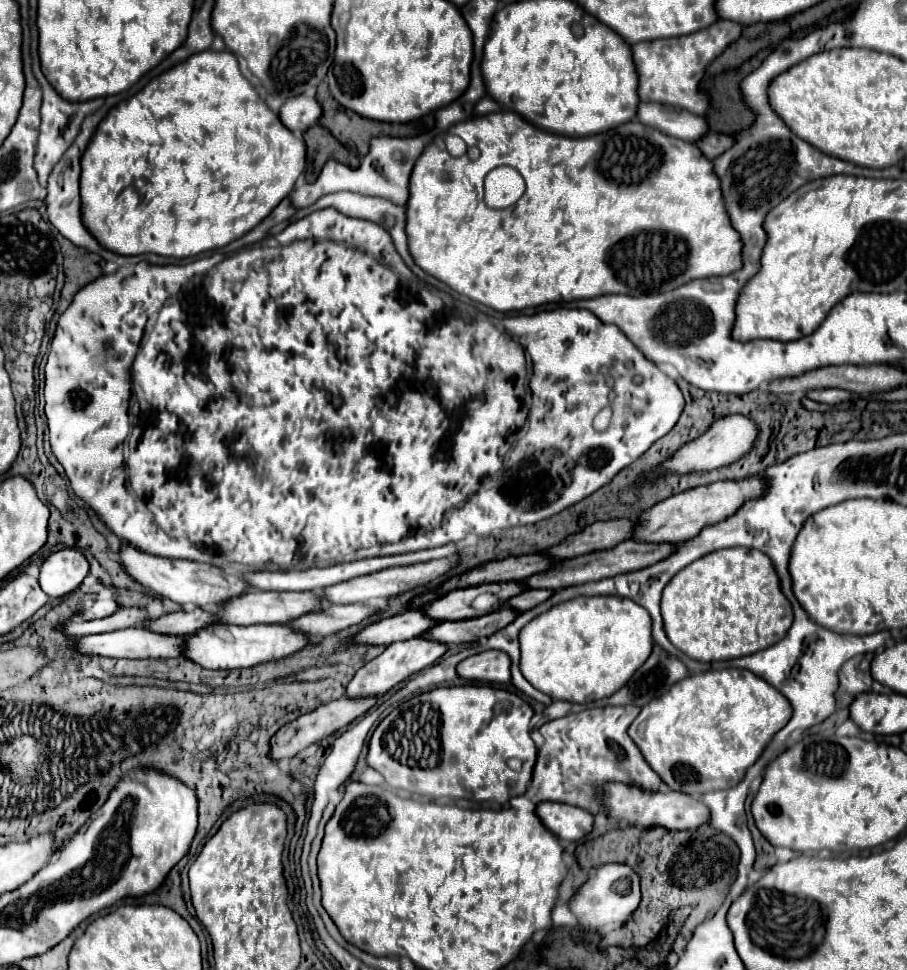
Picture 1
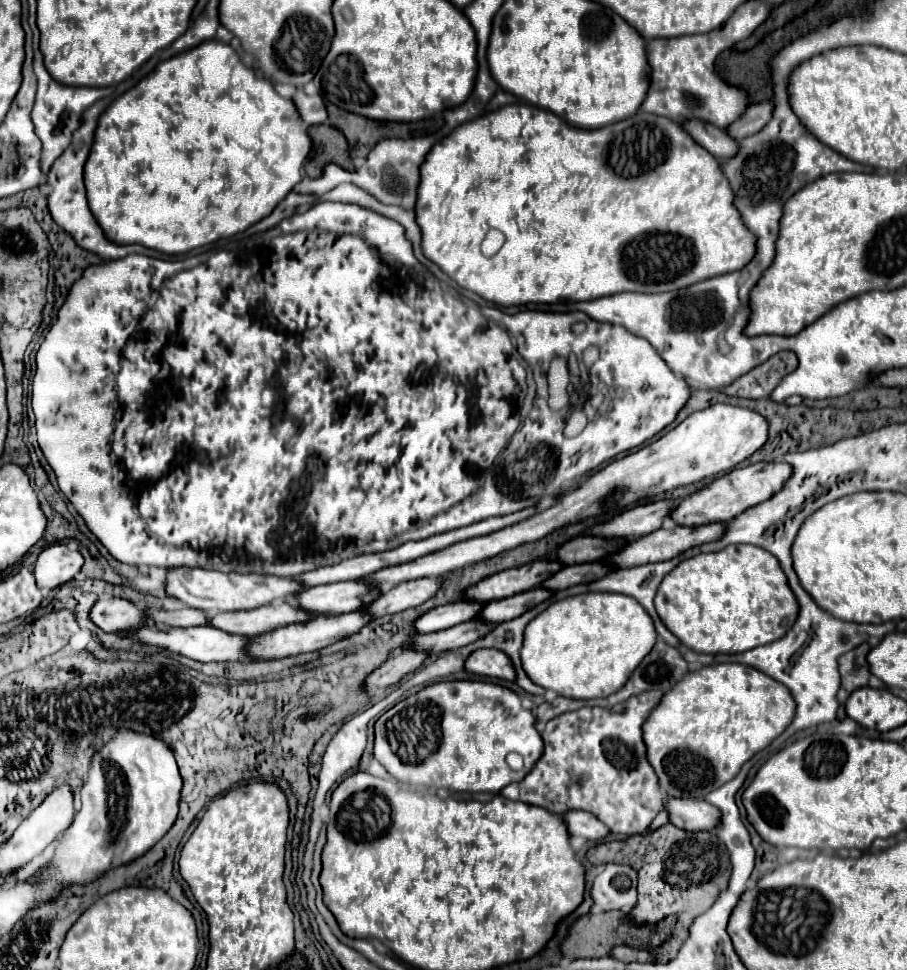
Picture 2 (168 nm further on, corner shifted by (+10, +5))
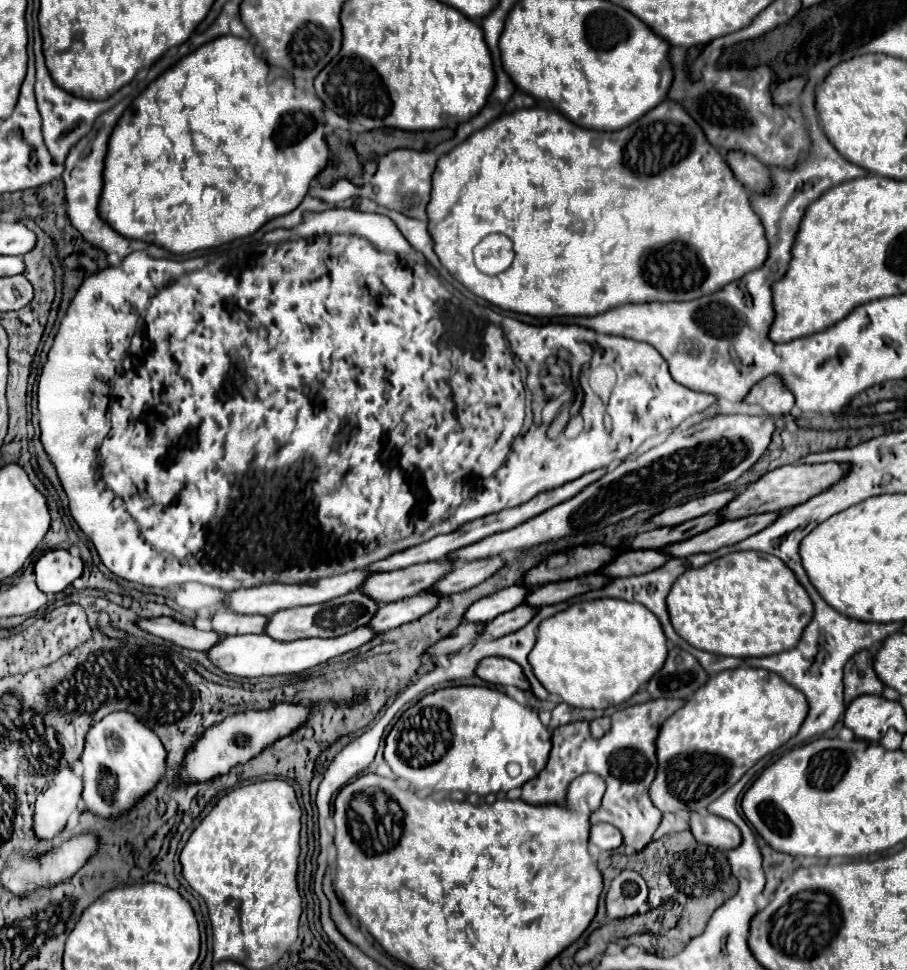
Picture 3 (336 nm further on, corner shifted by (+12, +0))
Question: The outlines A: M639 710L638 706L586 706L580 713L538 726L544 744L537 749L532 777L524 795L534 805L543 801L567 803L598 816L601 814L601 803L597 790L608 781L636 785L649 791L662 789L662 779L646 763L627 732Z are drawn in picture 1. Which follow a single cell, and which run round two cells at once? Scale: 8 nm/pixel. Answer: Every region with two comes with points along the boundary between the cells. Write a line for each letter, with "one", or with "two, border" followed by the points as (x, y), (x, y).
A: one

